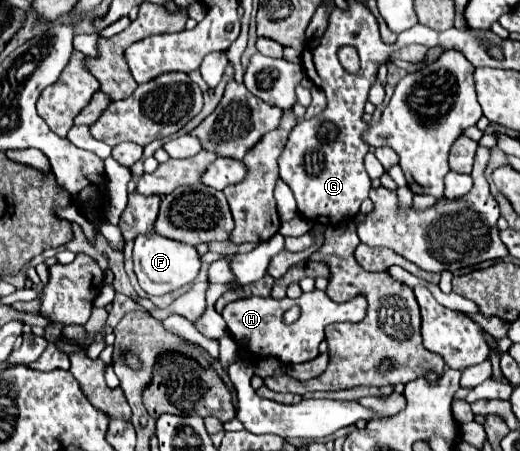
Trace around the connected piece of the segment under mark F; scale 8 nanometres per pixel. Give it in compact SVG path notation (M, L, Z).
M153 231L147 235L139 235L135 239L133 261L135 261L135 273L139 279L139 285L149 295L165 295L165 293L171 293L175 289L183 287L183 285L193 283L199 273L199 265L201 265L199 253L195 247L161 237Z

